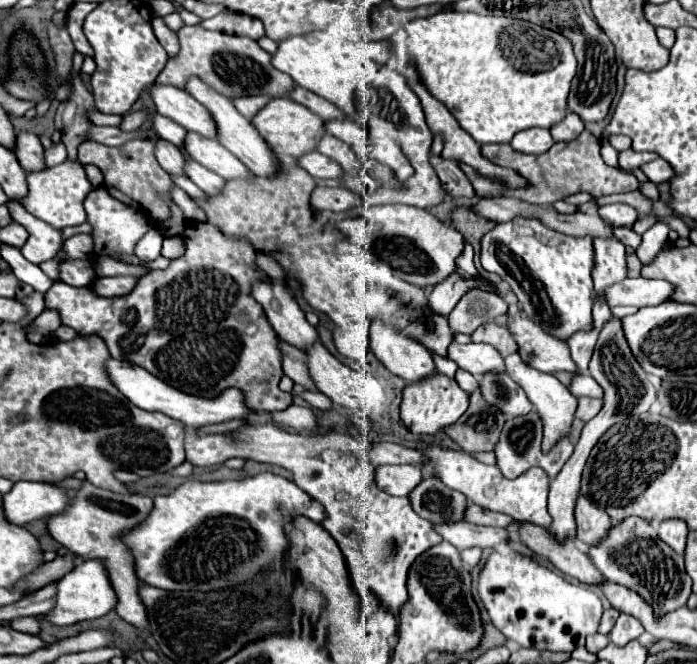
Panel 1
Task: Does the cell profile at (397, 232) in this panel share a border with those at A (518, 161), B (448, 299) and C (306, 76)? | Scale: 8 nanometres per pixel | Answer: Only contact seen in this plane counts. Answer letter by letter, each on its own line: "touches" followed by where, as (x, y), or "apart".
A: apart
B: touches (442, 280)
C: touches (400, 203)

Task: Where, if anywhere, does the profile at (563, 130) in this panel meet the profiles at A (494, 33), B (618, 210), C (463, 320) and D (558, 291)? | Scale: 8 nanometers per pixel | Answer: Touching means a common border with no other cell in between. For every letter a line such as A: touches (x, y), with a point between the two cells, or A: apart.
A: touches (559, 120)
B: apart
C: apart
D: apart

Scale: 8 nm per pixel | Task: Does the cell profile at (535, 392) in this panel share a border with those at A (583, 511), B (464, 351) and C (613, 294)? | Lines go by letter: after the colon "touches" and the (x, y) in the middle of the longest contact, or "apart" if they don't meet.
A: apart
B: touches (504, 364)
C: apart

